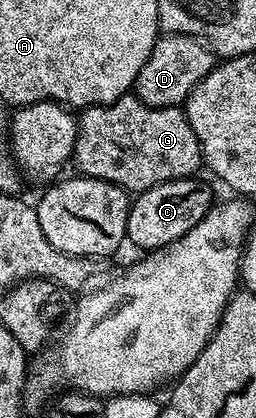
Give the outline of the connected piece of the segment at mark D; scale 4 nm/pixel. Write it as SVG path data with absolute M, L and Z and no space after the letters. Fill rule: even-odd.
M161 33L160 37L156 39L150 60L146 60L146 64L142 64L142 72L138 72L134 93L138 100L142 100L142 104L153 106L154 108L180 106L187 102L190 92L216 65L218 65L217 55L213 54L212 48L208 43L185 34Z

